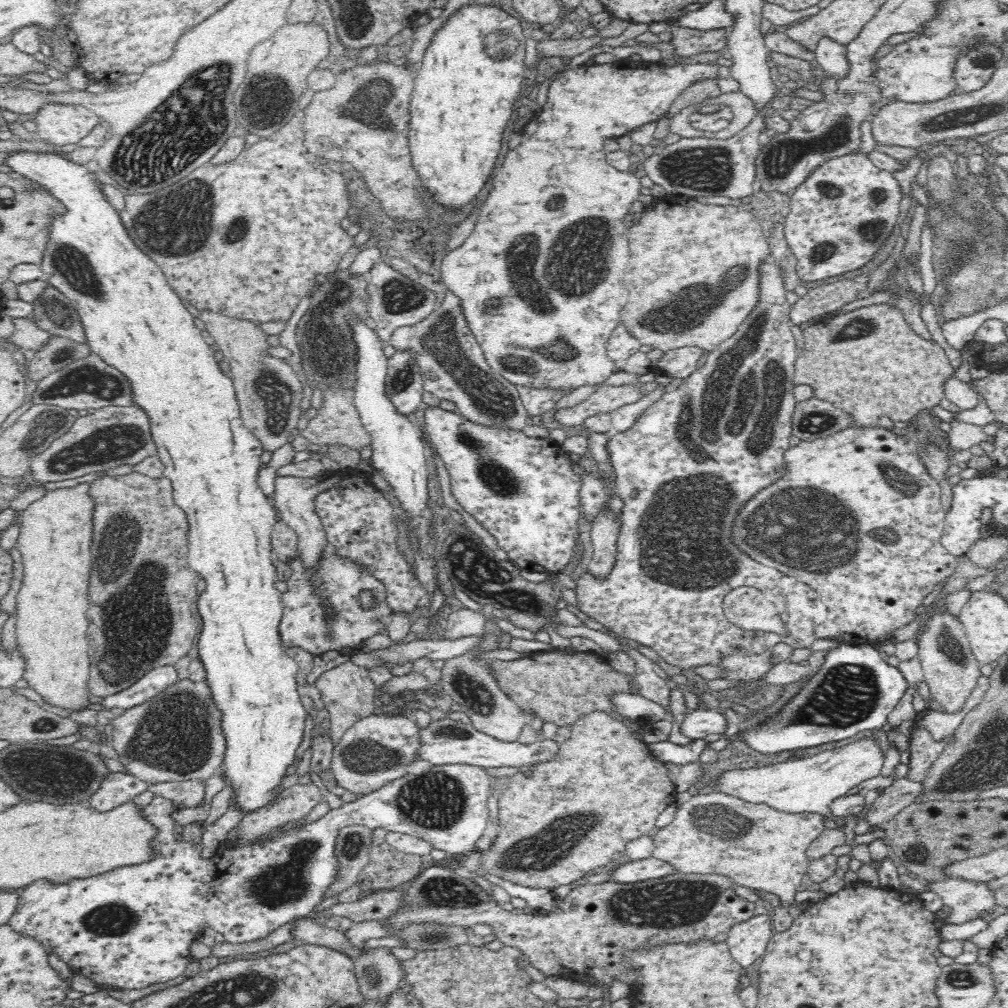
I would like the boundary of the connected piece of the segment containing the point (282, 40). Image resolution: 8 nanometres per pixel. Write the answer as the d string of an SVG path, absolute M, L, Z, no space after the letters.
M308 20L308 22L298 22L298 24L286 24L280 30L276 30L268 40L260 42L258 46L254 46L250 60L248 60L248 78L266 74L268 78L282 78L288 88L296 94L298 100L301 94L308 88L308 76L316 70L316 66L326 59L331 52L330 42L327 31L316 22L316 20Z

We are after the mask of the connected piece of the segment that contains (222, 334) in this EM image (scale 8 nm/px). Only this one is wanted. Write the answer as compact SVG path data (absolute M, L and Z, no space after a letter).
M206 308L199 310L199 318L226 356L243 423L262 441L264 450L274 452L284 446L304 413L300 407L303 394L297 368L286 365L280 358L262 354L269 344L265 341L267 334L256 327L257 323L224 317Z

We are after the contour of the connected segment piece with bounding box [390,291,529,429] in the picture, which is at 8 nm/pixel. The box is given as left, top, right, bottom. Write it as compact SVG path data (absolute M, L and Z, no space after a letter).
M450 291L440 298L430 316L415 325L397 328L392 333L390 344L397 351L414 351L422 367L424 390L436 398L455 402L456 411L466 419L513 429L522 429L527 425L529 414L519 397L519 390L490 368L481 346L467 327L458 298Z

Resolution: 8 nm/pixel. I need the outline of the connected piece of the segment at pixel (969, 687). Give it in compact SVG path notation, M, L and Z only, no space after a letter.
M936 607L929 615L930 618L924 622L924 630L914 638L917 659L932 698L944 707L944 712L956 712L968 698L972 698L970 692L974 690L977 678L982 675L982 664L976 660L959 618L950 613L948 607Z

